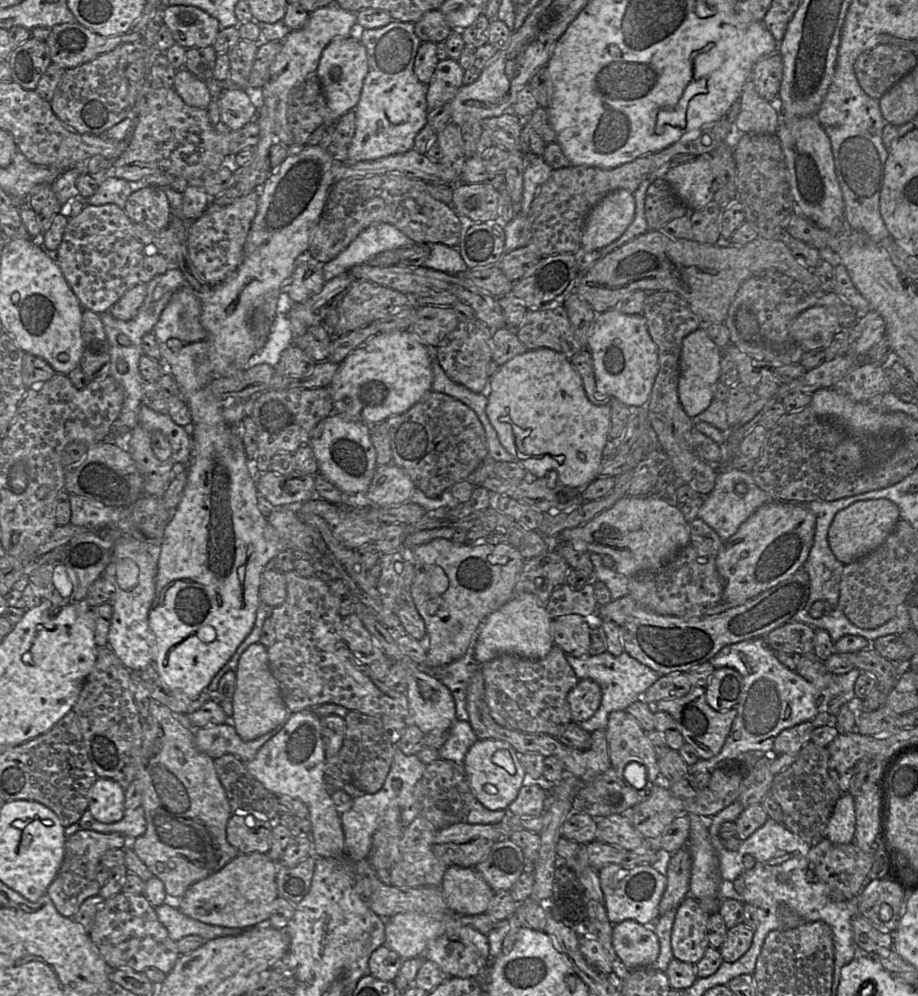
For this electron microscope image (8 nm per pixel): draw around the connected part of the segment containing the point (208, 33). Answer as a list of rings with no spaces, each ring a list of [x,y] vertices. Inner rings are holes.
[[[168,5],[163,10],[163,23],[182,47],[212,46],[221,27],[216,18],[195,6]]]

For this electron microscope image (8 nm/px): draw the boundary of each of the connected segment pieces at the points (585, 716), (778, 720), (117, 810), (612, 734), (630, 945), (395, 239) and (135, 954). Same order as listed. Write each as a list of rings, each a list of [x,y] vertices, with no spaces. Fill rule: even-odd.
[[[580,680],[567,695],[572,722],[578,724],[590,719],[598,710],[601,700],[602,691],[595,681]]]
[[[764,637],[727,645],[709,662],[715,669],[730,667],[737,670],[743,677],[743,689],[736,705],[737,716],[721,751],[710,759],[699,759],[696,764],[689,766],[692,774],[707,772],[711,775],[714,769],[737,762],[747,752],[770,754],[777,736],[783,730],[812,721],[822,712],[837,716],[840,708],[856,697],[854,686],[862,672],[854,668],[846,674],[835,674],[826,688],[819,689],[783,665]]]
[[[97,778],[89,789],[88,810],[101,823],[115,823],[125,815],[125,789],[110,778]]]
[[[626,710],[610,713],[605,730],[611,767],[623,780],[623,771],[628,763],[638,762],[645,766],[647,783],[641,792],[648,796],[662,781],[658,757],[646,732]]]
[[[633,920],[613,925],[612,946],[629,970],[652,966],[660,953],[659,939],[653,927]]]
[[[378,222],[365,228],[334,259],[323,263],[323,276],[329,281],[348,272],[352,267],[366,263],[379,253],[409,247],[415,244],[409,237],[389,223]]]
[[[120,892],[104,900],[89,935],[105,962],[113,970],[132,969],[144,973],[146,969],[156,968],[168,974],[181,955],[176,942],[170,938],[167,929],[159,921],[155,907],[143,894]]]

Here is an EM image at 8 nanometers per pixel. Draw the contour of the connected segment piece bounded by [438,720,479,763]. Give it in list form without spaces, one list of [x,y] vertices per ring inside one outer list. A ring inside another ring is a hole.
[[[456,720],[449,729],[449,737],[438,749],[439,757],[463,763],[469,749],[478,741],[469,721]]]

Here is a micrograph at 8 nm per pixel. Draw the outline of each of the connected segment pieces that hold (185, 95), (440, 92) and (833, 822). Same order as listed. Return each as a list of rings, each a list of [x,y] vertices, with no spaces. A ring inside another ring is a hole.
[[[185,68],[177,70],[174,78],[174,90],[184,103],[191,107],[207,110],[212,100],[212,93],[207,83]]]
[[[447,58],[439,61],[426,90],[428,110],[449,102],[463,85],[464,70],[458,61]]]
[[[842,793],[829,819],[826,838],[834,844],[849,844],[854,840],[855,830],[855,797]]]

